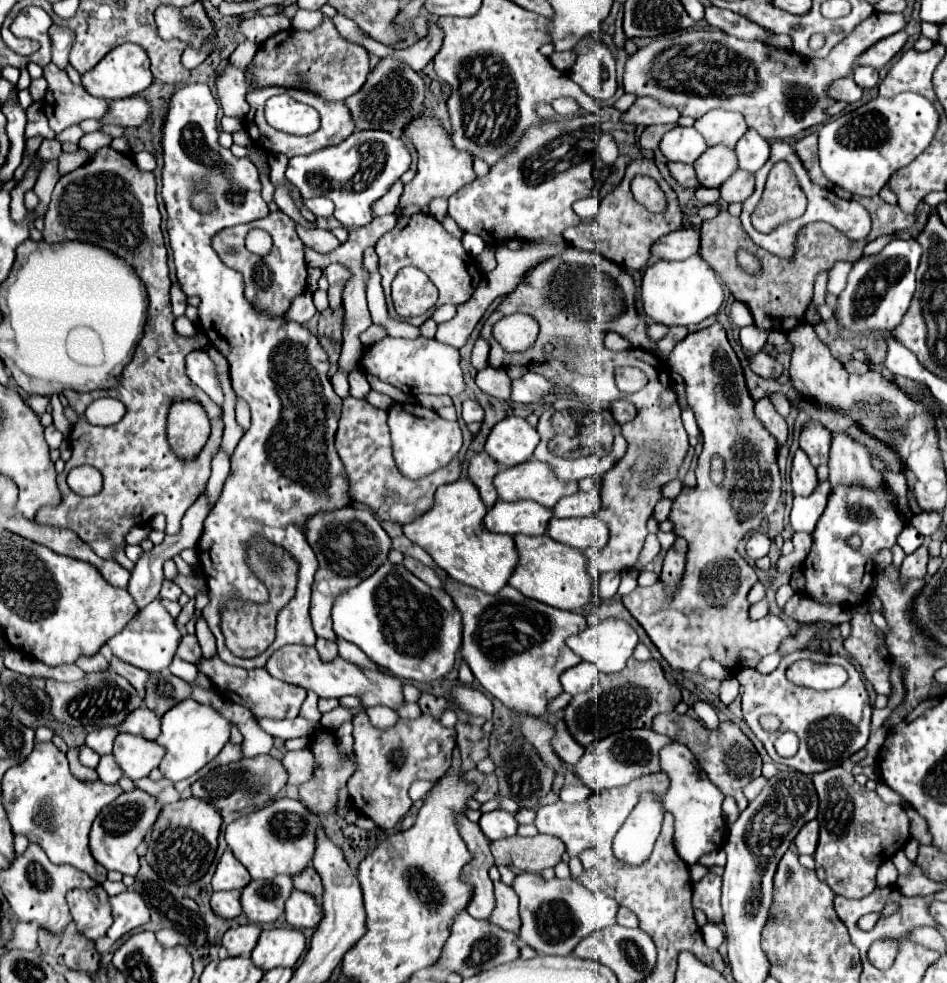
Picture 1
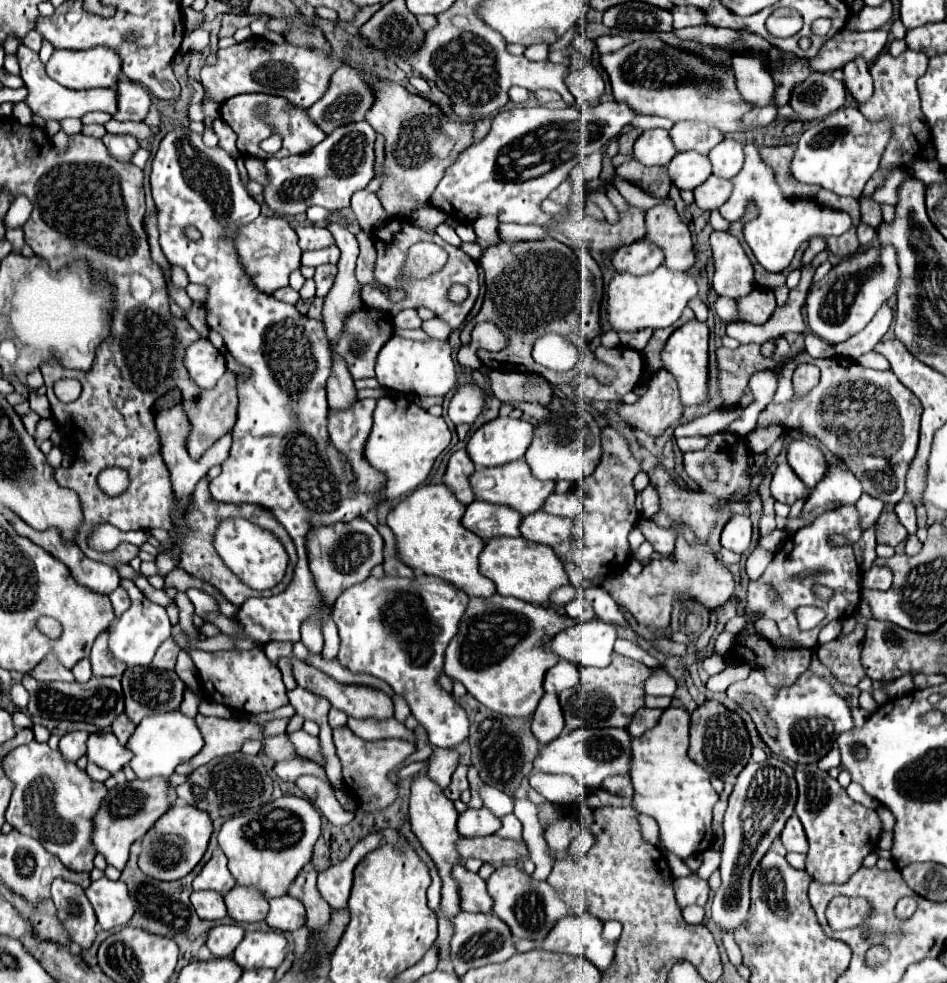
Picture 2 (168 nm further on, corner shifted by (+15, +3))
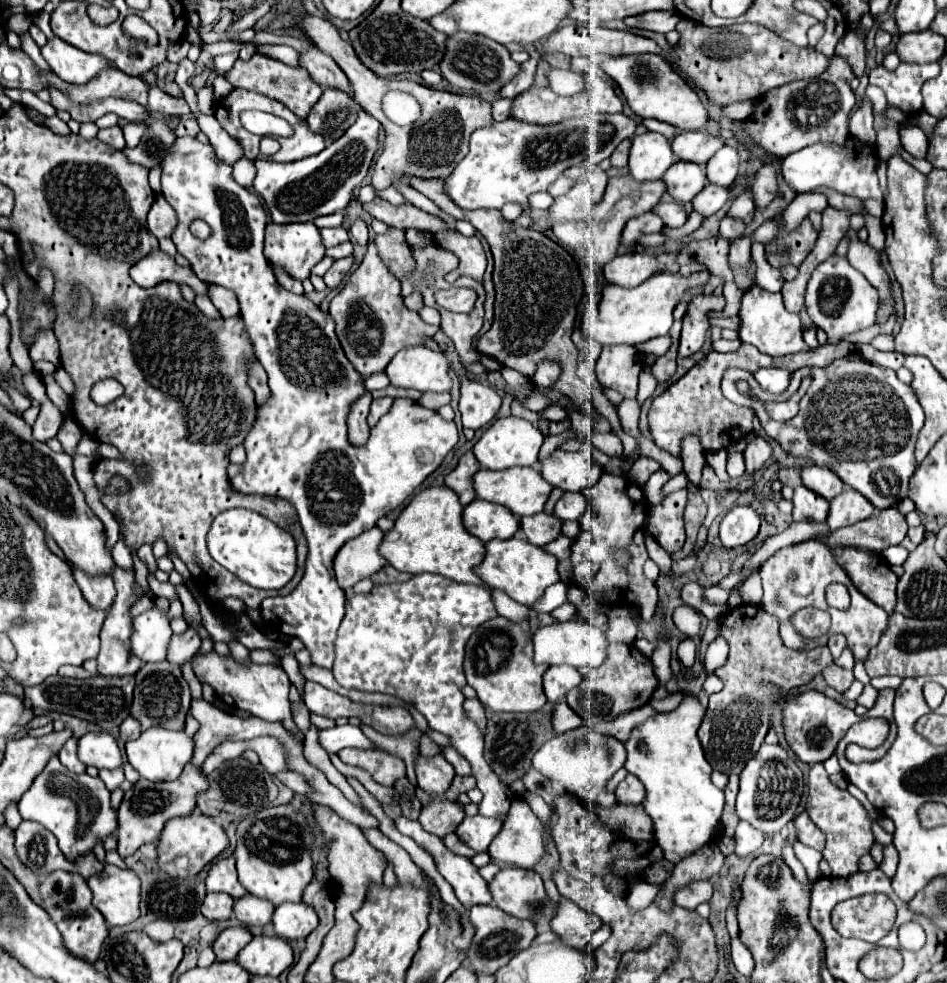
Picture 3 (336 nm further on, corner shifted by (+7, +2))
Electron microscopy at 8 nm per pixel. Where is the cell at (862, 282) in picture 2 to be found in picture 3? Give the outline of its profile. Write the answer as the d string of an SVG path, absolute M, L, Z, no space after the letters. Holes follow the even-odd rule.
M837 254L815 268L805 292L805 308L813 324L827 332L827 344L837 344L845 336L873 326L877 300L877 290L867 282L867 278L857 274L857 270L853 270L853 266Z

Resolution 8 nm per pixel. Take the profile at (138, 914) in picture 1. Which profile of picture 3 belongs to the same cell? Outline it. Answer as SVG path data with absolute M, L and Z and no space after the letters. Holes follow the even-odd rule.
M107 864L101 876L89 878L93 904L109 926L125 926L139 918L139 878L133 870Z

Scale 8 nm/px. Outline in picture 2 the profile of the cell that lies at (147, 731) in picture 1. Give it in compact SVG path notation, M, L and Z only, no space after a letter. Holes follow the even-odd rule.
M121 713L121 715L113 721L111 729L113 729L113 733L117 735L117 739L121 741L121 745L125 745L125 743L127 743L127 739L131 737L131 733L135 731L135 723L133 723L133 721L129 721L129 717L127 717L125 713Z

